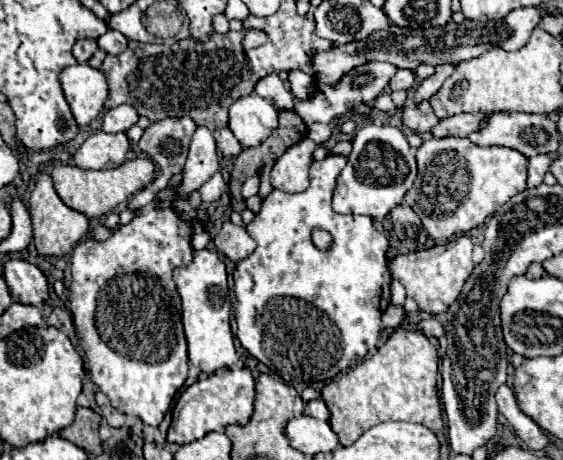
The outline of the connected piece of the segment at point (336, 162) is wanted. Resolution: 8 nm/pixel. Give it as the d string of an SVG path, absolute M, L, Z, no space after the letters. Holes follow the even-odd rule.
M330 154L326 156L324 160L320 162L314 162L312 168L310 168L310 186L304 190L304 192L298 192L298 194L288 194L288 192L280 192L280 190L272 190L264 202L262 202L262 208L260 212L256 214L256 218L246 226L248 234L256 240L256 250L240 260L236 264L236 270L234 270L234 290L236 290L236 324L238 324L238 330L236 330L236 336L240 340L240 344L254 356L258 358L262 364L266 366L274 366L276 372L288 382L288 384L298 384L298 382L304 382L304 384L312 384L312 382L324 382L324 380L330 380L334 378L336 374L344 372L346 368L354 366L358 360L362 360L378 342L378 336L380 336L380 328L382 328L382 312L388 308L390 304L390 270L388 270L388 260L386 260L386 250L388 250L388 238L378 232L372 224L372 218L370 216L354 216L354 214L336 214L330 206L332 202L332 190L336 186L336 178L340 174L340 170L344 168L346 164L346 156L336 156L336 154ZM312 230L326 230L332 234L332 246L328 250L320 250L312 244Z

